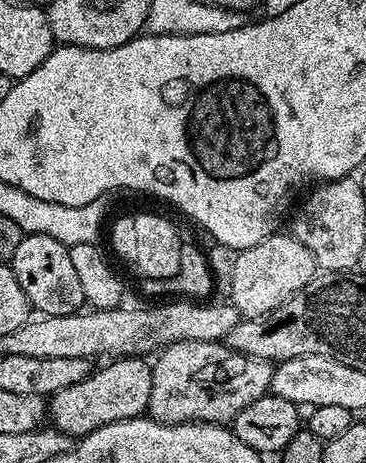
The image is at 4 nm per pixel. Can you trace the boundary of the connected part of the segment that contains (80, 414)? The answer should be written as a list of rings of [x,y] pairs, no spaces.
[[[119,356],[108,362],[111,363],[100,370],[99,367],[92,369],[81,384],[61,388],[61,392],[51,395],[49,418],[54,429],[64,436],[78,440],[89,432],[97,432],[97,428],[105,428],[105,424],[117,424],[147,414],[149,392],[153,392],[152,363],[143,356]]]

